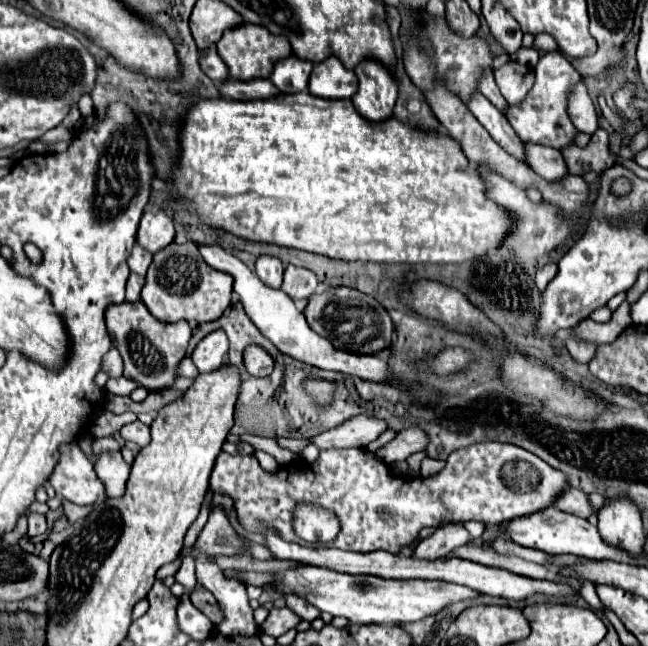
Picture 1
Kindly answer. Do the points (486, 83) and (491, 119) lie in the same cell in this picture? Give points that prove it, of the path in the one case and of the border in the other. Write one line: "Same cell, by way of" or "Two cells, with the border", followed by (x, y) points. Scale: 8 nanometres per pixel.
Two cells, with the border (477, 90), (480, 93), (482, 93), (482, 95), (485, 95), (498, 109), (501, 109), (505, 114)

